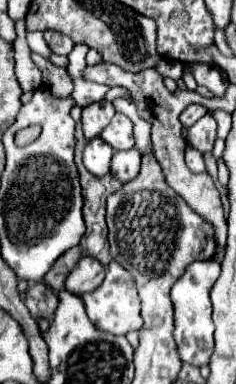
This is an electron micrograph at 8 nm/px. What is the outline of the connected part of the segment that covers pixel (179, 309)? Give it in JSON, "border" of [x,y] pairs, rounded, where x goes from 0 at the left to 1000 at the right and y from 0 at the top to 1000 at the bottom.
{"border":[[[831,680],[797,690],[788,711],[746,732],[729,747],[729,784],[746,810],[746,857],[737,883],[754,898],[754,924],[771,945],[864,956],[890,945],[907,914],[907,841],[898,841],[898,789],[890,789],[890,753],[932,721],[932,685],[924,680]]]}

